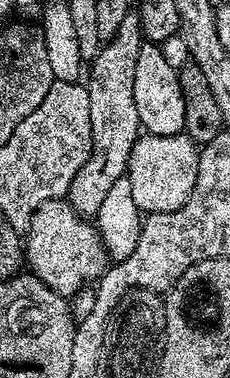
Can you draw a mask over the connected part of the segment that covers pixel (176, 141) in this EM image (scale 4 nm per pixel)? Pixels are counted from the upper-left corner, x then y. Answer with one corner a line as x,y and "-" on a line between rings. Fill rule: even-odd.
184,131
166,137
154,133
138,136
127,170
135,207
145,215
170,213
183,207
195,187
198,154
197,142

